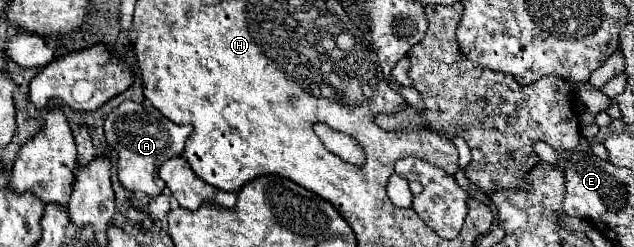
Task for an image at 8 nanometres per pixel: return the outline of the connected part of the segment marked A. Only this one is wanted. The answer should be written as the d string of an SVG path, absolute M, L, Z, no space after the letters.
M121 102L105 120L107 144L119 152L119 182L131 192L143 192L147 196L157 196L163 192L165 182L159 178L159 166L173 156L181 156L185 140L193 128L187 124L173 124L149 102Z

